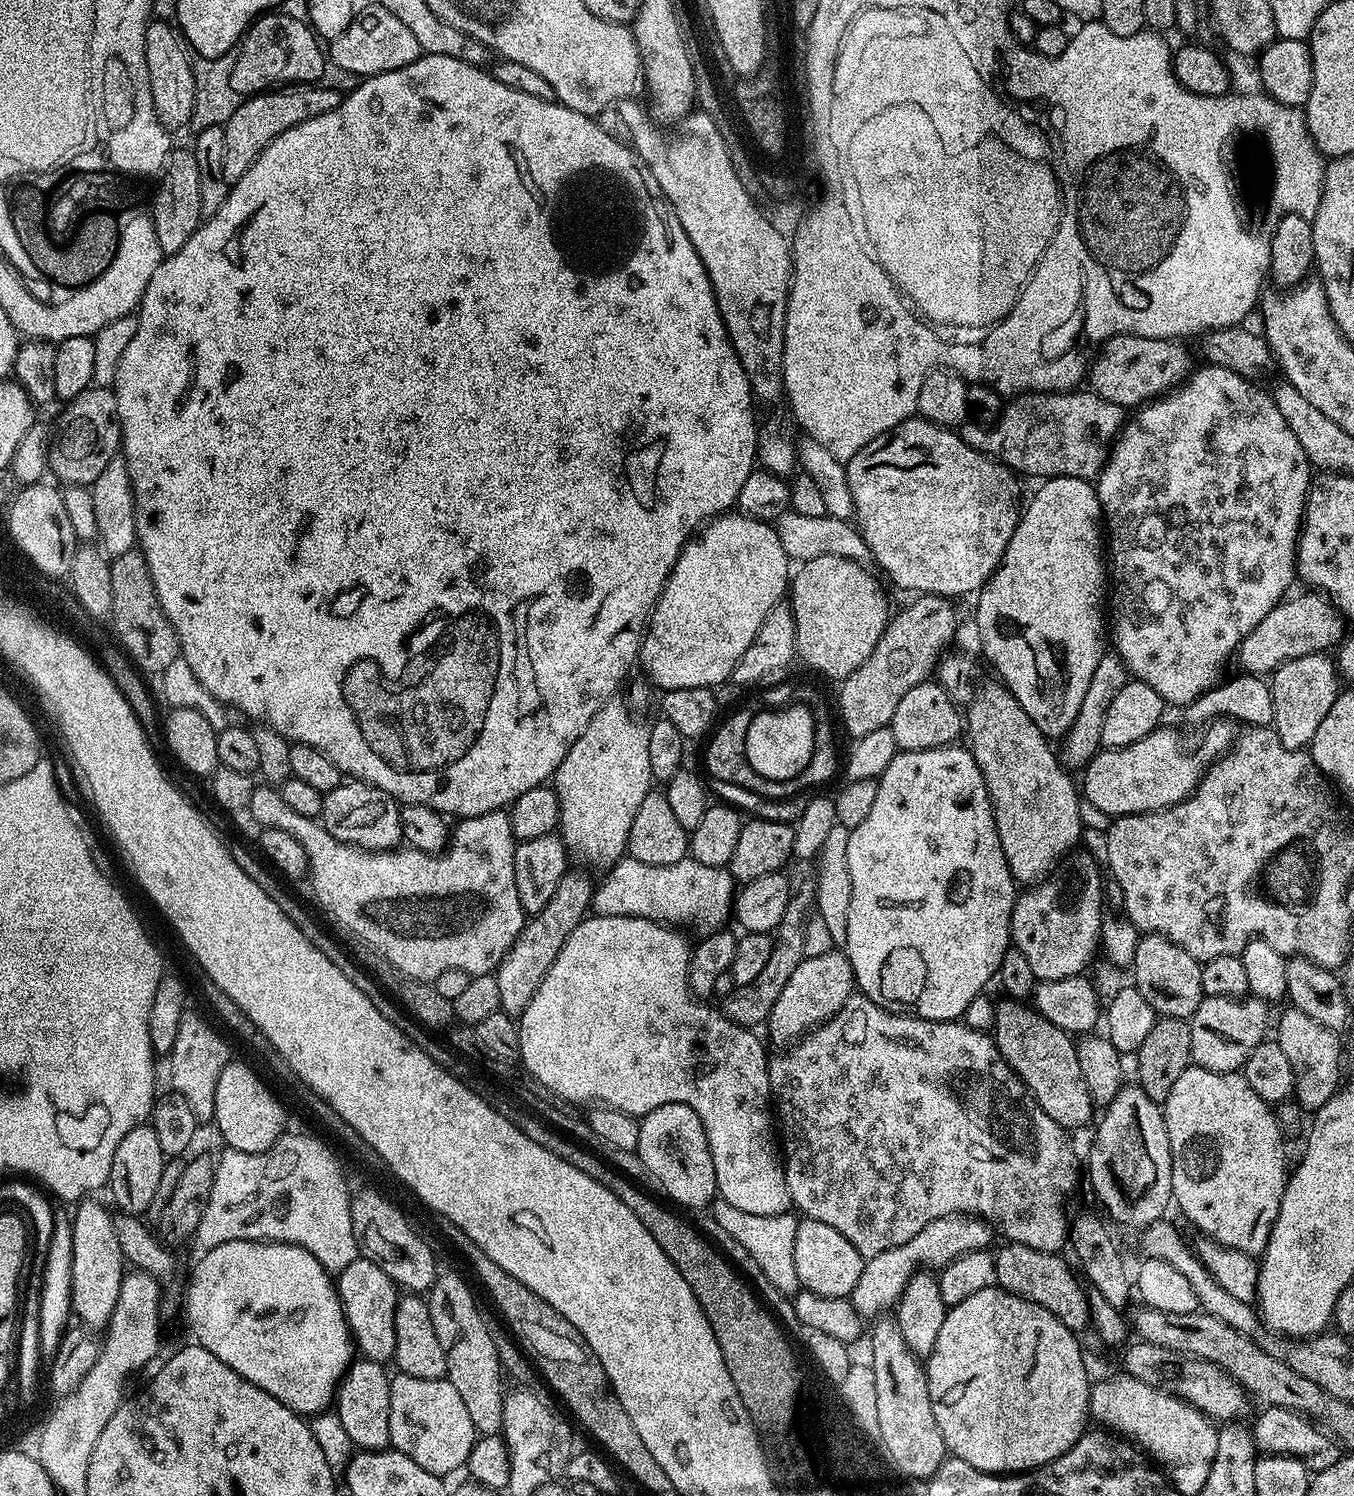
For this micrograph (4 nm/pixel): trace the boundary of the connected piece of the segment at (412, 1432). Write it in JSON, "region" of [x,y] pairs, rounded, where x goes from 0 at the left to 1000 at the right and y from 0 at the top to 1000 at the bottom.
{"region":[[[292,918],[288,922],[288,961],[289,967],[300,975],[306,975],[312,983],[331,988],[333,984],[345,979],[353,958],[340,932],[330,921],[318,922]]]}

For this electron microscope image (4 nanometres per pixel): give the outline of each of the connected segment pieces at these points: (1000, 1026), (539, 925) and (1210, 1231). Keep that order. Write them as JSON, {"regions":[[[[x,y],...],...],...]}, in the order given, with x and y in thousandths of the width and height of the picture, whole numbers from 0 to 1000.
{"regions":[[[[747,667],[739,669],[736,671],[734,695],[742,709],[750,715],[756,725],[764,731],[767,739],[770,739],[778,750],[787,755],[799,753],[806,747],[808,739],[796,713],[792,693],[778,686],[778,683],[773,683],[764,673]]],[[[428,579],[422,580],[417,584],[409,596],[409,600],[388,617],[380,632],[374,636],[365,651],[368,656],[370,674],[377,679],[383,679],[387,676],[401,654],[405,652],[405,647],[411,642],[418,627],[429,618],[436,608],[439,589],[433,583],[434,581],[425,580]]],[[[878,713],[876,715],[873,715],[873,718],[870,720],[870,723],[867,723],[867,727],[865,727],[864,731],[858,736],[858,743],[860,749],[861,750],[861,758],[864,761],[864,771],[866,772],[866,801],[868,807],[871,807],[872,811],[884,821],[883,822],[884,824],[893,826],[894,828],[899,829],[900,832],[908,833],[911,836],[917,836],[922,840],[930,840],[935,836],[938,824],[941,820],[941,817],[944,814],[944,806],[947,803],[947,798],[948,797],[948,792],[950,791],[950,781],[948,783],[948,765],[950,765],[950,762],[949,760],[945,758],[945,753],[942,749],[942,743],[940,743],[934,735],[929,734],[929,731],[926,731],[926,729],[923,729],[923,723],[920,723],[920,721],[916,717],[894,717],[890,714],[884,714],[883,713]]]]}

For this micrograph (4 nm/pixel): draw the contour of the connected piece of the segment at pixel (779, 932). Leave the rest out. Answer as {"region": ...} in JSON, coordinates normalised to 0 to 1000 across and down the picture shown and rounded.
{"region":[[[597,587],[591,592],[589,590],[581,606],[581,611],[578,611],[578,616],[572,622],[569,641],[565,647],[560,651],[560,654],[557,654],[557,656],[541,660],[541,664],[534,666],[533,675],[540,682],[554,688],[558,688],[558,684],[564,685],[566,682],[572,675],[572,670],[575,670],[575,664],[578,664],[578,661],[583,656],[583,651],[586,651],[586,648],[589,648],[589,646],[594,642],[595,622],[597,615],[600,614],[602,606],[602,588]]]}

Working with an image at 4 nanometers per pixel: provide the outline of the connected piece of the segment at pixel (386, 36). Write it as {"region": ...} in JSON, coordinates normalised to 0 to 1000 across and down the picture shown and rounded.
{"region":[[[280,1],[270,3],[267,8],[265,6],[261,10],[258,17],[256,17],[256,21],[244,27],[244,42],[267,52],[285,49],[288,47],[297,47],[297,44],[303,44],[303,41],[311,37],[309,25],[306,25],[306,22]]]}

